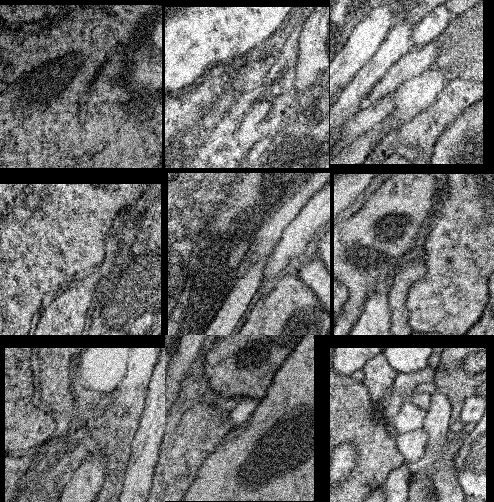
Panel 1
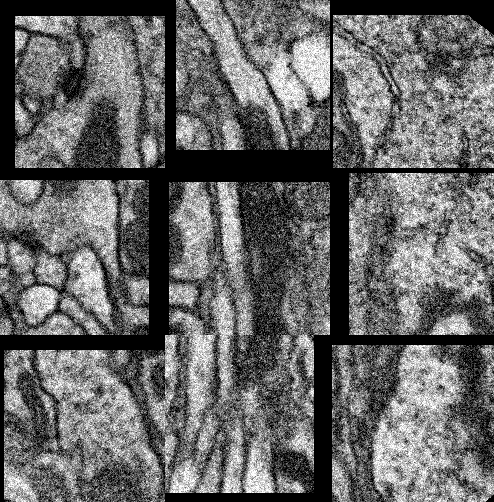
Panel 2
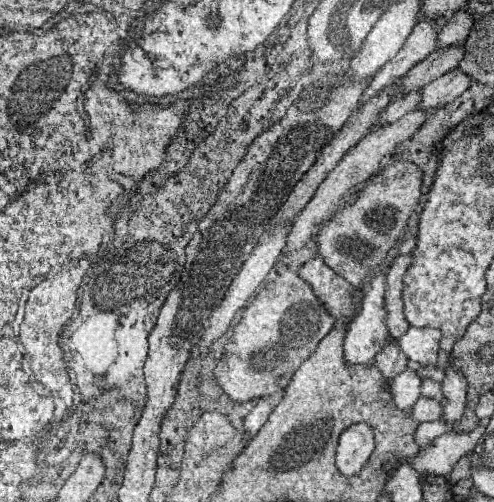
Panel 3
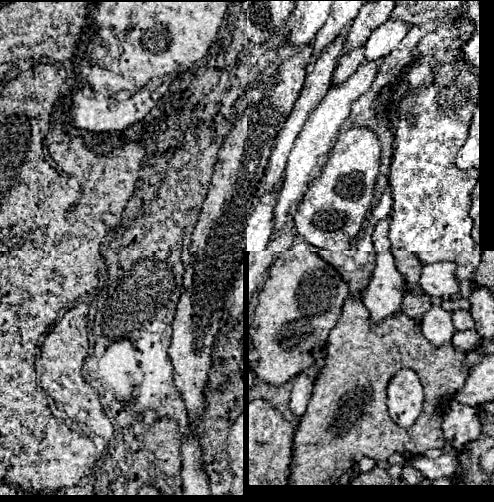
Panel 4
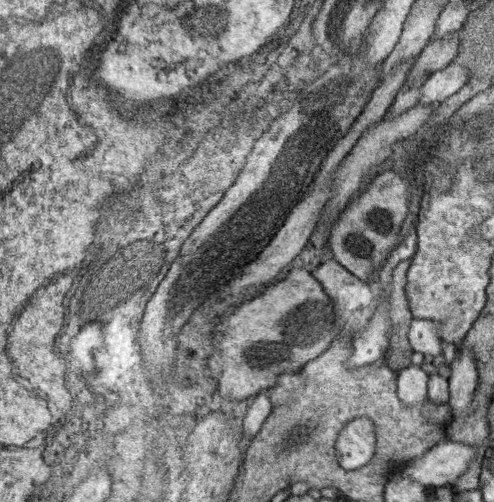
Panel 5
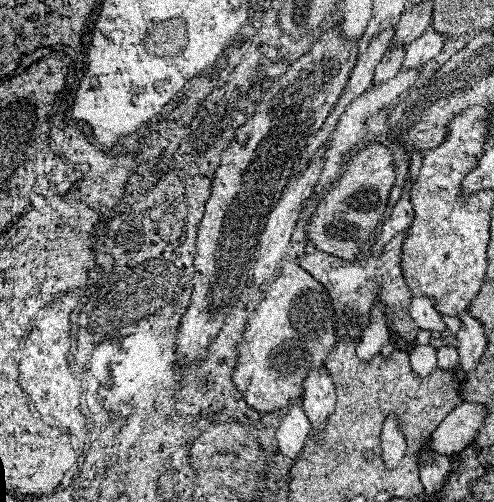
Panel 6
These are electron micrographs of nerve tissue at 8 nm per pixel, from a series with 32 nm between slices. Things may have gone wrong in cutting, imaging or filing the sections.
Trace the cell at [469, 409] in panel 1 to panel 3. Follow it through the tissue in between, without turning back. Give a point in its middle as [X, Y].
[488, 401]

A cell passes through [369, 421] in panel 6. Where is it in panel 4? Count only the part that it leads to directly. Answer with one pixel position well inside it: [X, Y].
[348, 419]

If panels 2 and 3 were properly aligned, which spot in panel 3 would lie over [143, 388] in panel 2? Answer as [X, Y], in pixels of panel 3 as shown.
[408, 225]

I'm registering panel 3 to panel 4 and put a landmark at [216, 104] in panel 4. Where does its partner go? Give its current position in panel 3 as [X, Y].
[256, 99]

